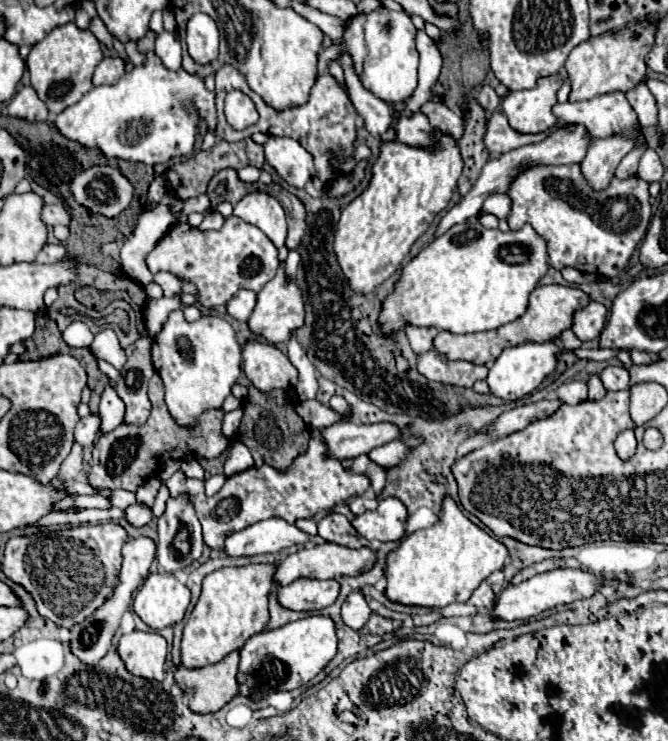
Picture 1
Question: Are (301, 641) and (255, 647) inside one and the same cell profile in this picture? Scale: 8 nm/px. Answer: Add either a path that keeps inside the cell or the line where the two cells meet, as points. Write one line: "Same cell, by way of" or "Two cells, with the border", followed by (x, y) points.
Same cell, by way of (294, 639)

